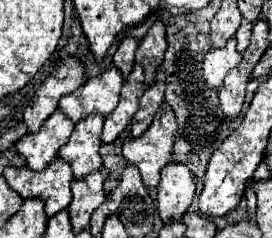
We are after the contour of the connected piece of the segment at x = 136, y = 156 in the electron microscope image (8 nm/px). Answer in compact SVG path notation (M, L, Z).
M162 109L156 113L148 131L134 139L128 137L122 147L122 157L140 169L144 185L156 187L160 181L160 169L170 163L170 153L174 147L176 119L172 109Z

